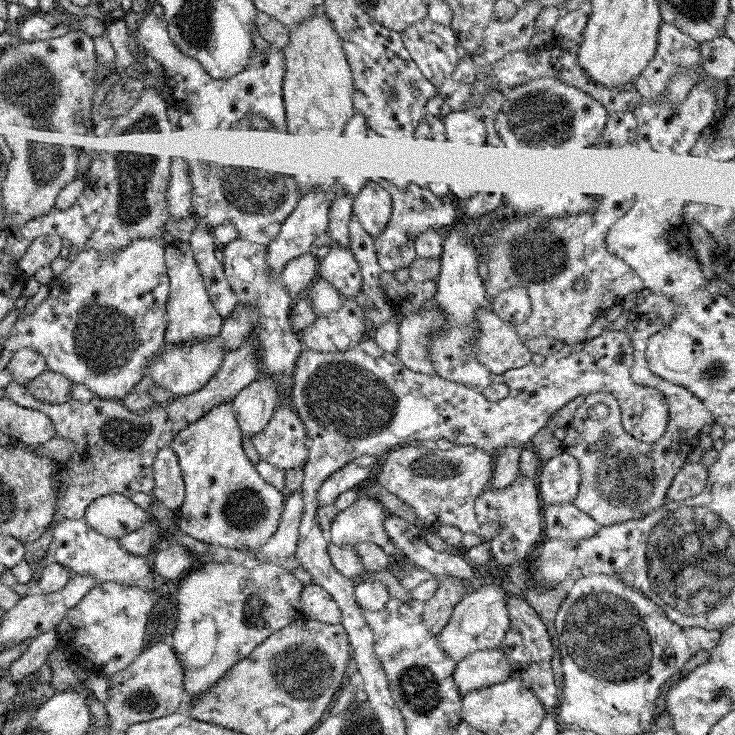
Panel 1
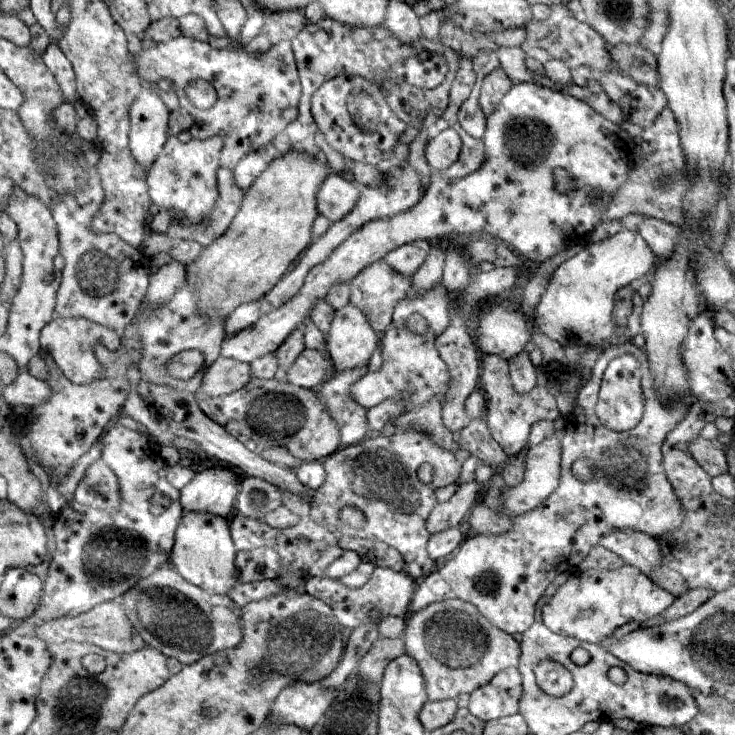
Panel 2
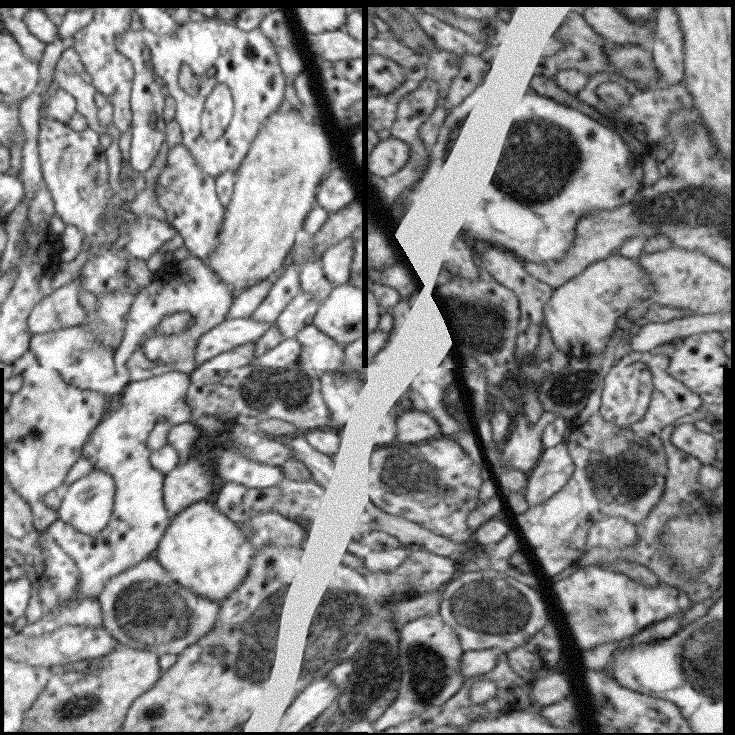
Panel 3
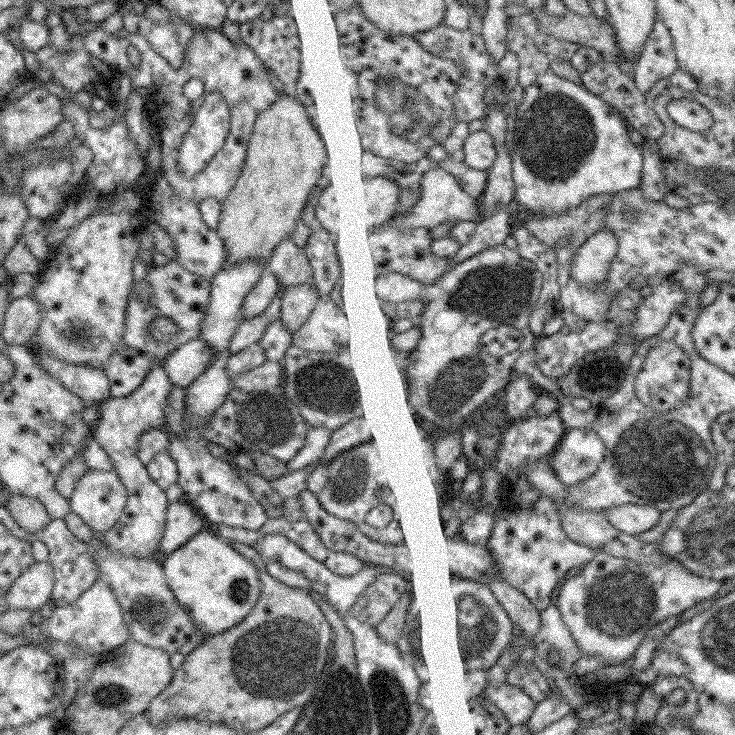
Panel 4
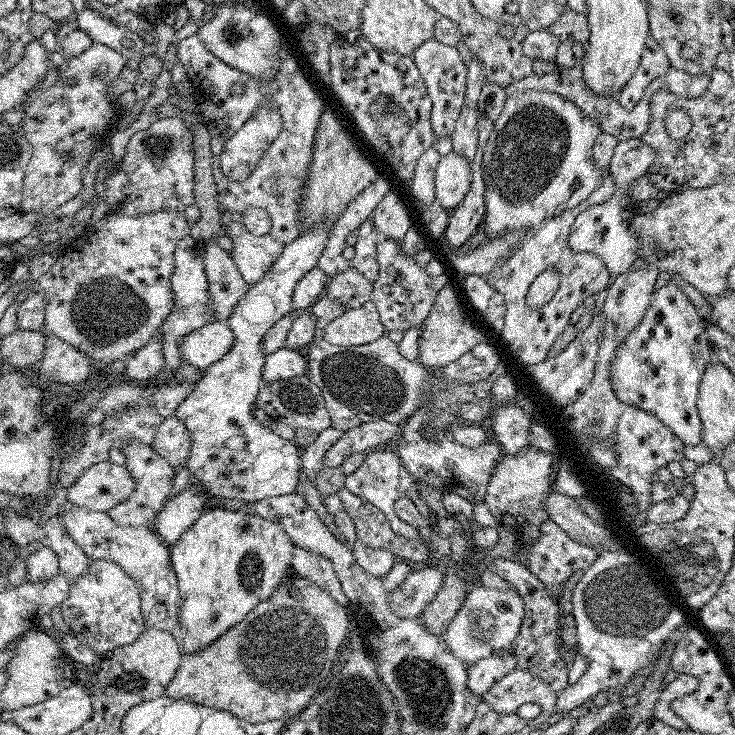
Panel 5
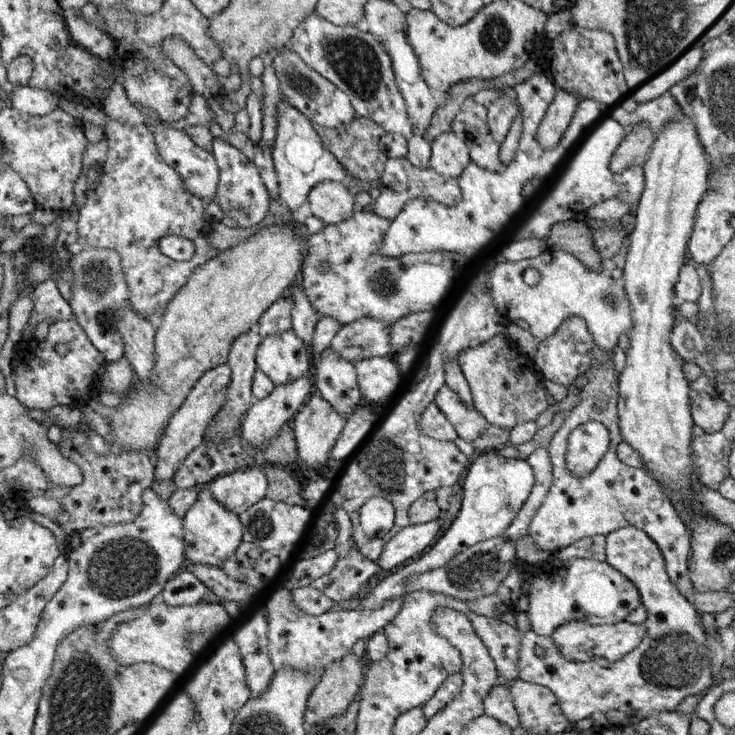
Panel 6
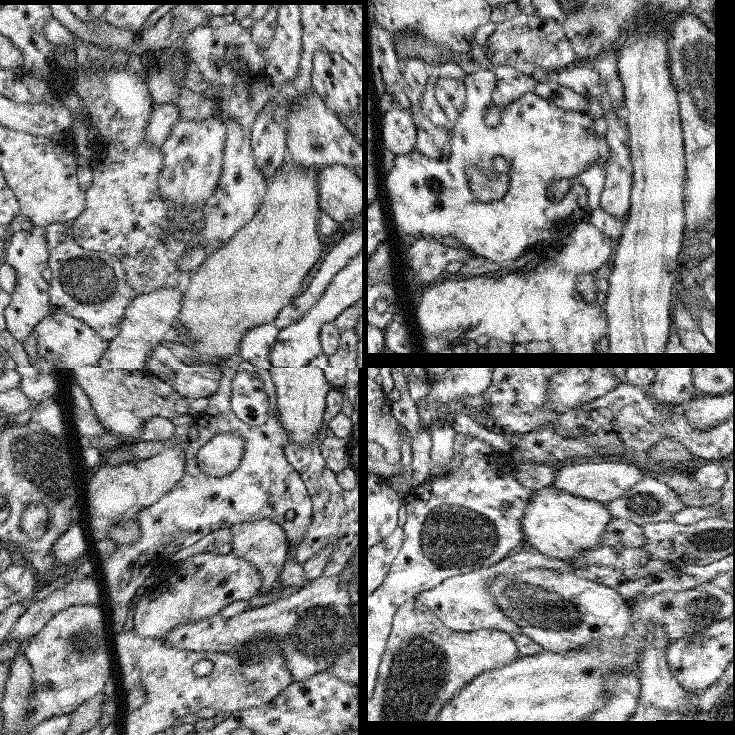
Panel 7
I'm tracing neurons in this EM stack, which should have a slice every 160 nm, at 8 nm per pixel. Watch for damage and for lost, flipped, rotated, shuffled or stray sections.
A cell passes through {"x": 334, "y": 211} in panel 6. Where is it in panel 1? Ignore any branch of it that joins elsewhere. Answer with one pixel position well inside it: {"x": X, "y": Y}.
{"x": 372, "y": 209}

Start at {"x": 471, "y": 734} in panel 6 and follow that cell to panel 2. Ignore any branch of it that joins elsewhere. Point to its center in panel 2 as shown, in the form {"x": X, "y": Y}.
{"x": 500, "y": 734}

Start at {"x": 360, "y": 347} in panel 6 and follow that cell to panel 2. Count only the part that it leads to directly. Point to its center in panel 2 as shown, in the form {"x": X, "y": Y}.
{"x": 379, "y": 288}

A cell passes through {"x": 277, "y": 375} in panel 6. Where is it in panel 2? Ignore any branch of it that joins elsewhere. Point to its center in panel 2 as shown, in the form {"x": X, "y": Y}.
{"x": 514, "y": 196}

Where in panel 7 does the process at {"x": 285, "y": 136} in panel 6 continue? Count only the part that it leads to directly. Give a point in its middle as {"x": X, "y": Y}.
{"x": 314, "y": 131}

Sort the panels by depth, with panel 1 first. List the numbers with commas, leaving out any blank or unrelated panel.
1, 5, 4, 3, 2, 7, 6

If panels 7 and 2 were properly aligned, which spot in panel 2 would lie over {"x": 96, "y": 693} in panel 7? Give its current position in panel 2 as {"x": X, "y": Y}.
{"x": 469, "y": 688}

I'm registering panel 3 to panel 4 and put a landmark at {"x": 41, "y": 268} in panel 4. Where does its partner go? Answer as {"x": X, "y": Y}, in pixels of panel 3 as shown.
{"x": 75, "y": 261}

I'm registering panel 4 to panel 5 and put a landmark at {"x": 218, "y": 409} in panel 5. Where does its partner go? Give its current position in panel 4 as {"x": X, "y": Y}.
{"x": 194, "y": 437}

